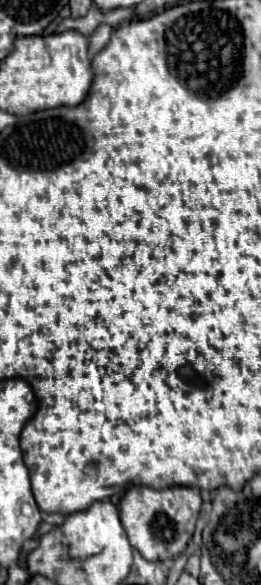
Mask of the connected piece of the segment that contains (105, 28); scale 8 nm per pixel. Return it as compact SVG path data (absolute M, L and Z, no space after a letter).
M99 25L89 37L89 55L99 53L99 49L105 47L109 37L111 37L111 27L109 25Z

